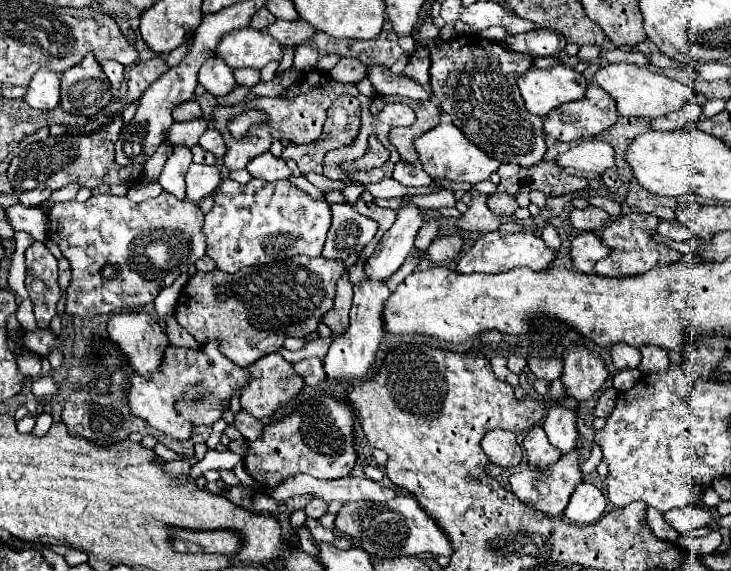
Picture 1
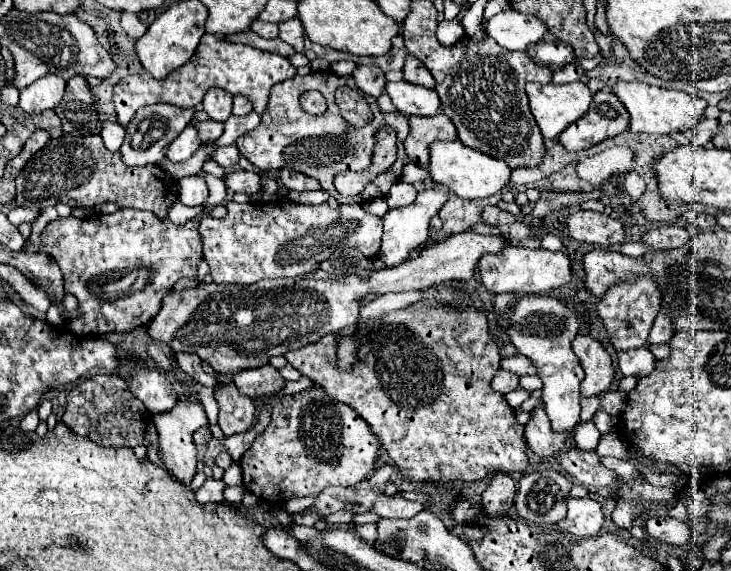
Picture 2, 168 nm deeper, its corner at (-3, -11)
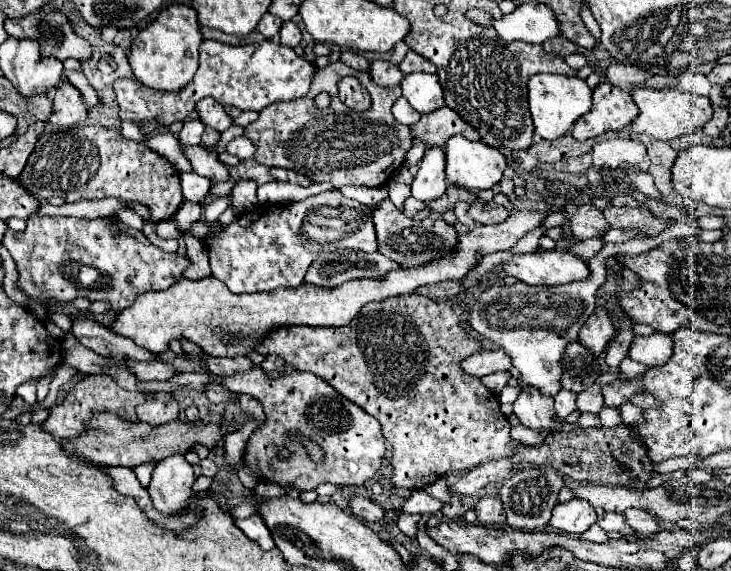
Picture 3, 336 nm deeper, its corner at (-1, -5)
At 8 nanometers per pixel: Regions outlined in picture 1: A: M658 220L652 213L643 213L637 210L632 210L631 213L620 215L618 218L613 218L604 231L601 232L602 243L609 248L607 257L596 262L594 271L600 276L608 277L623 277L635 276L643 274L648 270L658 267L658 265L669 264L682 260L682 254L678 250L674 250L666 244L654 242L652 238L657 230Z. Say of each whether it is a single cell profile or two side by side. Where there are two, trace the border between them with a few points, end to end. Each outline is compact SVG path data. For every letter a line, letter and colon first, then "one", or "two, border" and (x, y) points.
A: one

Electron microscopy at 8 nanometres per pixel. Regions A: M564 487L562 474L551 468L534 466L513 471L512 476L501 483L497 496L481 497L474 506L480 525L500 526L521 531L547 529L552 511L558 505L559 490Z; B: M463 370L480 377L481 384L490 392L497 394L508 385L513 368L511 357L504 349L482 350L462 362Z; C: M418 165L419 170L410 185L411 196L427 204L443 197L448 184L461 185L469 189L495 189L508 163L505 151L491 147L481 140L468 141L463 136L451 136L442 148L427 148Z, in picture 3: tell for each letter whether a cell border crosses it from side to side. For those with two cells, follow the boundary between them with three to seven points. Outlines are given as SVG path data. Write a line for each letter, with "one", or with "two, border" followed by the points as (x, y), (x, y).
A: two, border (497, 495), (502, 504), (505, 525)
B: two, border (509, 371), (497, 370), (487, 373), (480, 378)
C: two, border (442, 148), (445, 160), (444, 175), (448, 183)

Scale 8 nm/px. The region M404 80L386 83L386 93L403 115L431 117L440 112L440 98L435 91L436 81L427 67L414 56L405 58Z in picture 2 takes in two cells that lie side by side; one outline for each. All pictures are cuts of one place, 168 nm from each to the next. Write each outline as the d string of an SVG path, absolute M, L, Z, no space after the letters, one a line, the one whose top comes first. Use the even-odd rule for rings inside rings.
M408 56L408 58L405 58L404 64L402 69L405 76L404 81L416 83L416 85L430 89L435 88L435 79L430 75L430 71L428 71L427 67L425 67L419 59L416 59L414 56Z
M407 81L386 83L386 93L403 115L431 117L440 112L440 98L435 89Z

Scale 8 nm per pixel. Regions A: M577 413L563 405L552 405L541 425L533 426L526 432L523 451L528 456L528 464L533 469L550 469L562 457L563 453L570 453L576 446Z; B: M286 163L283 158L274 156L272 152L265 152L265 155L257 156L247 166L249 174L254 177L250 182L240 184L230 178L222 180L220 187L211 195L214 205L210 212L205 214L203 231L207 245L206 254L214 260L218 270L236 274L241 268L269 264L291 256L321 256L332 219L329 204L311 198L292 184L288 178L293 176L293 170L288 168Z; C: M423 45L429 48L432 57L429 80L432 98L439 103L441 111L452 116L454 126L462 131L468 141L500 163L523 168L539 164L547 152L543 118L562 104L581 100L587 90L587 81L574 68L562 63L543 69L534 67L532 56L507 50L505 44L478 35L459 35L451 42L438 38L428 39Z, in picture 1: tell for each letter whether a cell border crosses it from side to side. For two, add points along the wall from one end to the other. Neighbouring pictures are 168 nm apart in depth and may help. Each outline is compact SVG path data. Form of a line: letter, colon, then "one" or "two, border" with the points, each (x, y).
A: two, border (542, 424), (541, 427), (549, 442), (562, 453)
B: two, border (254, 178), (258, 177), (268, 180), (287, 179)
C: two, border (532, 64), (518, 77), (516, 84), (524, 106), (542, 118)

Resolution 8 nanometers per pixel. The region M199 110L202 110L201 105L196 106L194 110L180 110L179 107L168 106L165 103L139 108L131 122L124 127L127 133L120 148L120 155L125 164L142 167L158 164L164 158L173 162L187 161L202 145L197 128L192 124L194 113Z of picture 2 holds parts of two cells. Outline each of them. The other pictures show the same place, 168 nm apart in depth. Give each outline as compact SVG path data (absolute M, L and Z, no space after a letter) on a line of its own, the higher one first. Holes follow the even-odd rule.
M165 103L139 108L131 122L124 127L127 132L121 146L120 155L125 164L133 167L142 167L148 164L158 164L166 158L167 149L171 142L187 127L192 124L194 113L202 110L196 106L194 110L180 110L179 107L168 106Z
M189 124L176 139L171 142L167 149L166 158L173 162L184 162L191 158L199 148L202 141L199 138L197 128Z

